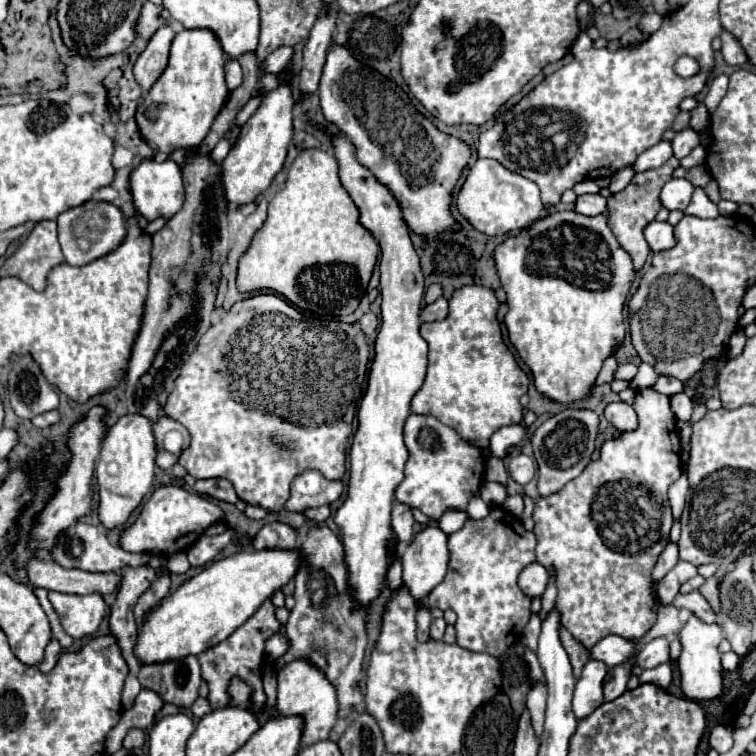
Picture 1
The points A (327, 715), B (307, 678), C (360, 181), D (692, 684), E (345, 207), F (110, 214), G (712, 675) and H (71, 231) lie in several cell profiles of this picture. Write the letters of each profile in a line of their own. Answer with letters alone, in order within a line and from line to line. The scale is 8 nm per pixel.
A B
C
D G
E
F H

